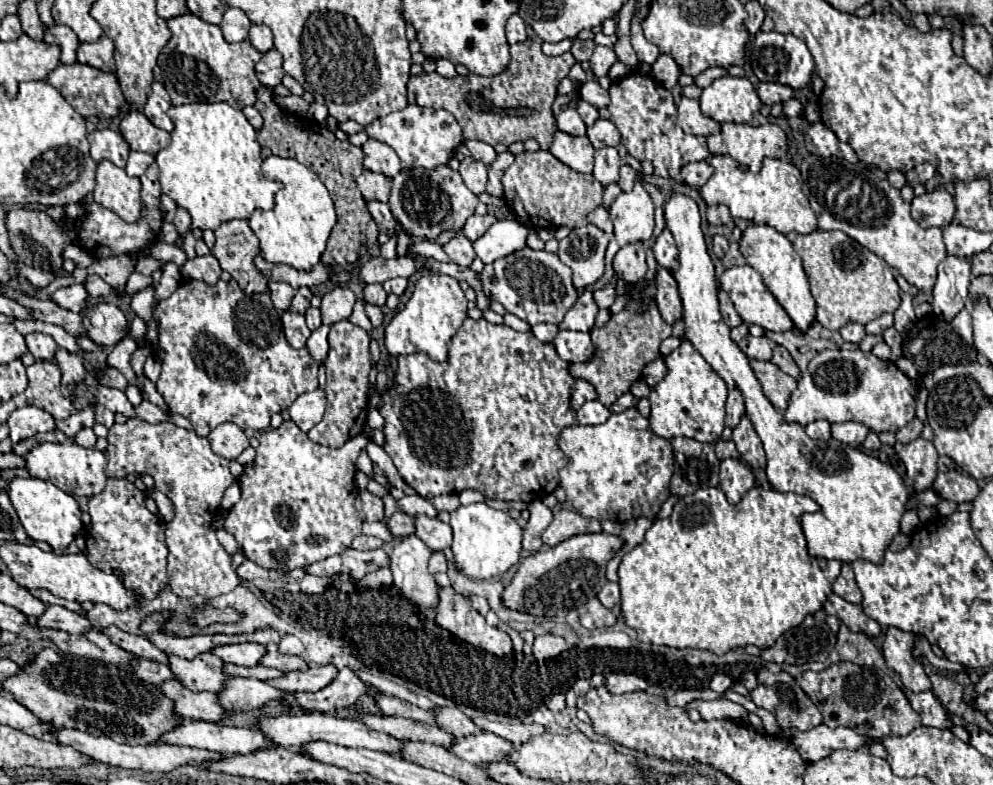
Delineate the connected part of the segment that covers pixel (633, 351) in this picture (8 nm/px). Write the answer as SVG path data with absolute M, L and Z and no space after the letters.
M629 303L621 313L611 315L605 327L593 329L591 339L597 347L597 355L589 363L579 363L569 367L575 379L581 377L597 389L599 395L597 399L605 407L611 407L623 393L627 393L633 381L641 379L641 369L659 357L661 341L671 335L671 325L661 319L655 303L649 305L647 313L639 313L637 309L639 303Z

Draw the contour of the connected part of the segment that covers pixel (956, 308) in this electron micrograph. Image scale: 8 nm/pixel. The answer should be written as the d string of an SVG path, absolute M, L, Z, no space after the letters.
M947 255L939 263L937 283L933 287L933 313L951 323L953 317L967 307L971 285L971 267L967 259Z

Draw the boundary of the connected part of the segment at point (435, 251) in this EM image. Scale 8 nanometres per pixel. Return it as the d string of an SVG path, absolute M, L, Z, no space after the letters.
M426 240L422 242L416 242L413 245L412 249L413 253L417 253L419 255L425 255L426 257L431 257L437 261L445 262L445 263L453 263L447 254L443 251L443 248L439 244L432 244Z

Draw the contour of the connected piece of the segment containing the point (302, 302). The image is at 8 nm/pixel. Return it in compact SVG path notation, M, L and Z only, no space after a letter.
M299 287L299 289L295 291L295 295L293 295L293 299L291 299L289 311L293 311L293 313L303 313L303 311L307 311L311 297L313 297L313 293L309 291L309 287Z

